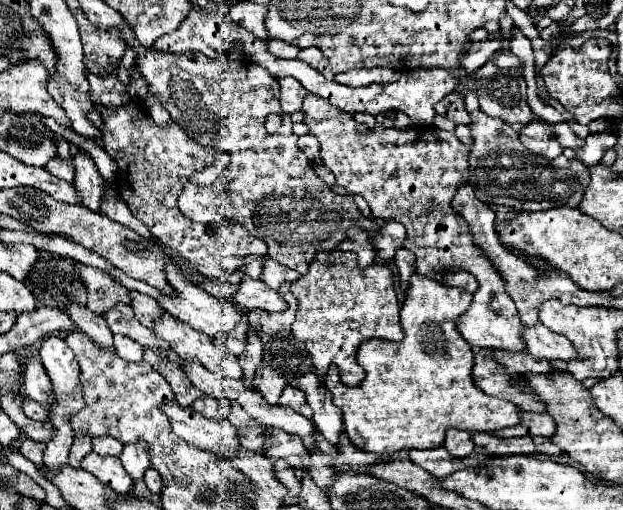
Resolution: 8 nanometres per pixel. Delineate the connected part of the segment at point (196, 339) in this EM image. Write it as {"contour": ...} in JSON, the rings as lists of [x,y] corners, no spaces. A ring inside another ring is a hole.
{"contour":[[[166,316],[160,324],[156,324],[154,332],[162,340],[168,340],[182,360],[196,360],[210,372],[224,374],[228,378],[242,378],[238,358],[224,346],[218,346],[212,336],[192,328],[190,324]]]}

